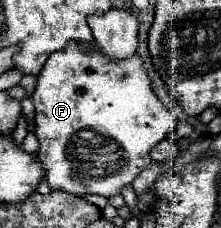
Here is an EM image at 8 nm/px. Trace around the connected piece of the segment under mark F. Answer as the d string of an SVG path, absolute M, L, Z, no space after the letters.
M69 42L63 50L51 54L51 58L45 62L43 70L41 70L39 76L37 76L37 88L35 88L33 96L31 96L31 100L33 100L33 104L35 104L35 124L37 124L35 134L37 134L37 140L39 140L39 144L41 144L41 148L39 148L39 152L37 152L37 158L39 158L39 162L43 164L43 168L45 168L45 172L47 172L47 182L49 182L51 188L55 188L55 190L67 190L67 192L71 192L71 194L75 194L75 196L81 196L81 194L101 194L101 196L107 196L107 198L109 198L109 196L119 194L123 186L131 184L131 182L135 180L135 176L151 164L149 150L151 150L155 144L159 144L161 140L165 140L167 134L175 128L175 116L173 116L171 110L167 110L167 108L163 106L163 102L153 94L151 80L149 80L145 68L143 68L143 64L141 64L141 58L139 58L137 54L133 54L131 58L121 60L121 62L111 62L111 60L107 60L95 46L93 46L91 52L83 52L79 44Z

